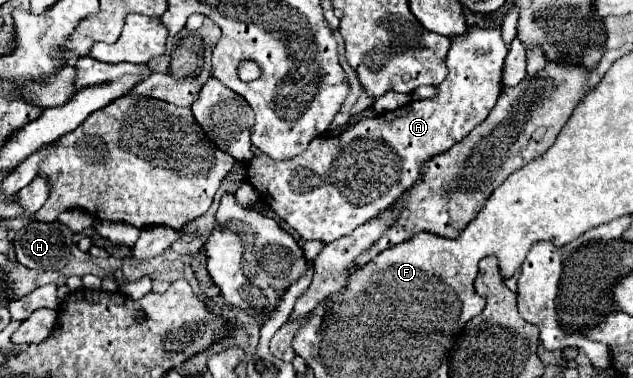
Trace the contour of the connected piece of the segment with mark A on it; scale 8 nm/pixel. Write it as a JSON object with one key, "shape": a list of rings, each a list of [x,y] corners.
{"shape":[[[472,26],[464,34],[454,36],[446,58],[448,76],[438,86],[438,96],[410,102],[378,118],[362,118],[360,122],[350,124],[342,132],[342,136],[338,134],[332,138],[314,138],[304,154],[290,160],[276,162],[270,160],[270,156],[266,154],[254,156],[246,164],[248,182],[256,188],[262,200],[266,200],[274,214],[292,230],[296,230],[302,240],[320,240],[328,244],[354,232],[354,228],[374,218],[384,208],[390,208],[404,194],[404,190],[408,190],[414,180],[418,180],[420,166],[422,162],[426,162],[426,158],[450,150],[456,142],[470,134],[472,128],[476,128],[494,108],[502,92],[502,66],[508,54],[508,48],[502,44],[500,34],[502,32],[498,28],[482,30],[478,26]]]}

